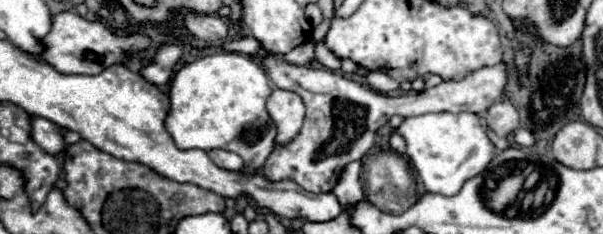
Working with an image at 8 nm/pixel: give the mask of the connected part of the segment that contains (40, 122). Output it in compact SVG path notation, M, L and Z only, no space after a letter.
M35 117L31 125L33 125L31 137L35 143L39 143L39 147L43 147L43 151L47 151L49 155L57 155L65 149L65 141L63 141L59 125L41 117Z

